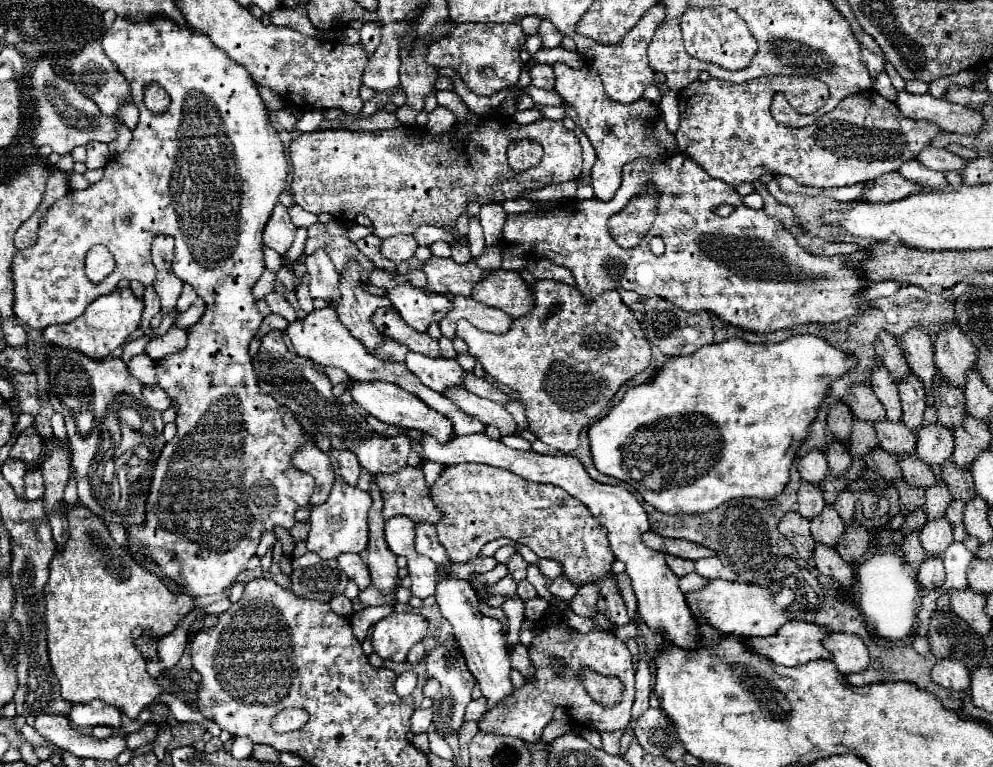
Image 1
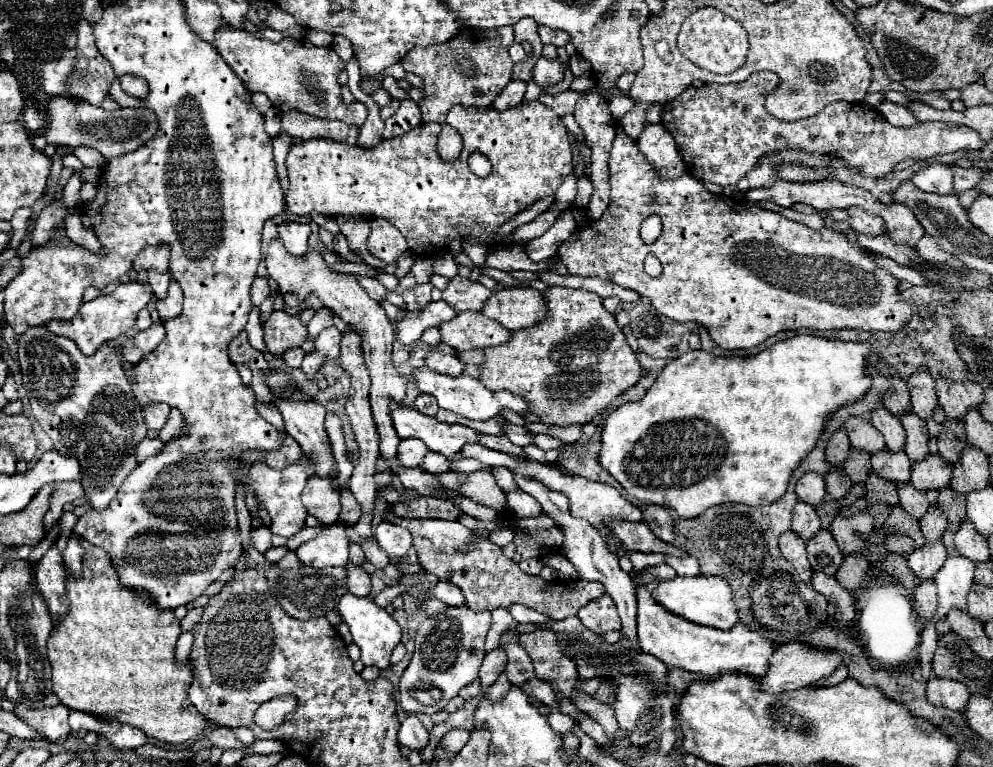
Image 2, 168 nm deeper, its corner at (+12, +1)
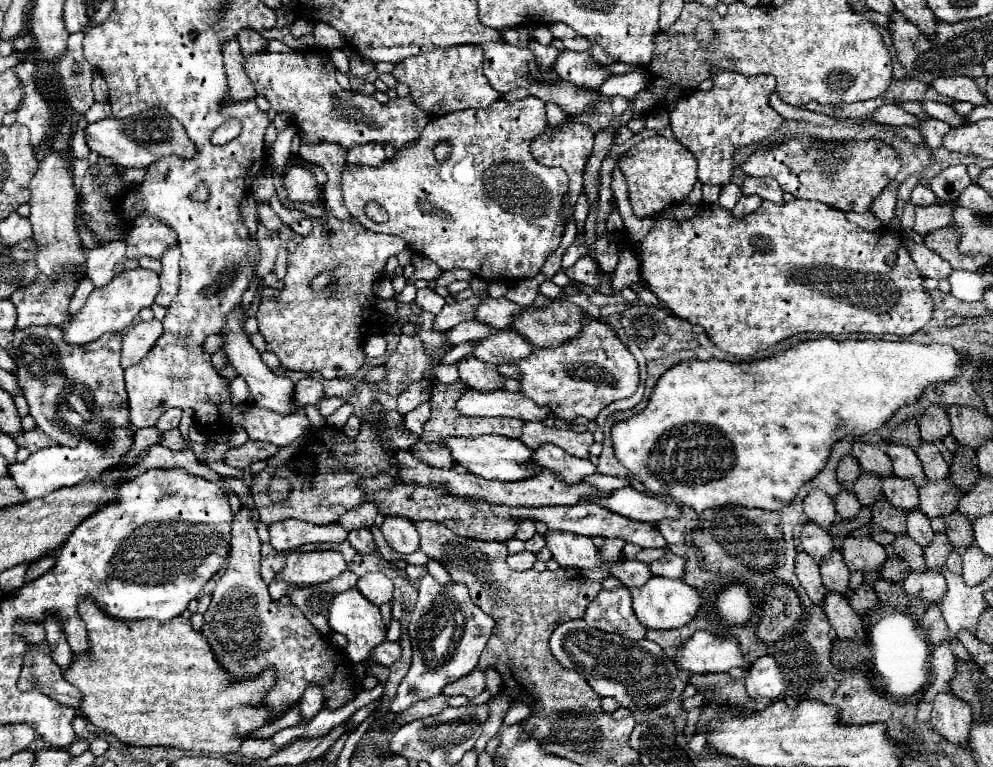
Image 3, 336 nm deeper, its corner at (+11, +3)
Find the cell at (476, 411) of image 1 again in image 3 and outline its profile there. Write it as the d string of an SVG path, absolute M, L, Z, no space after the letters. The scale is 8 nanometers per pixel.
M541 444L539 448L533 450L533 456L535 462L541 462L541 466L545 466L547 470L557 472L569 484L581 482L585 476L597 472L595 464L591 464L589 460L575 458L555 444Z

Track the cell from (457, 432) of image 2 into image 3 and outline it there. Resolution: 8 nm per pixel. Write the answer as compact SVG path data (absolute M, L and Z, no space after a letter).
M487 434L487 436L477 436L477 438L449 436L443 440L443 444L449 448L449 452L457 464L461 464L471 474L483 476L487 480L513 482L513 480L523 480L523 478L529 478L535 474L535 470L531 468L533 450L527 448L521 440L513 440L507 436L497 436L497 434Z

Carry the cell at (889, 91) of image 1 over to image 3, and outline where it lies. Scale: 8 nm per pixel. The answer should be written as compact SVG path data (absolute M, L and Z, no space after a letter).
M923 100L923 102L919 102L919 106L921 106L921 108L923 108L923 112L927 112L931 118L943 120L943 122L947 122L949 126L953 126L953 124L963 124L961 114L955 114L955 112L953 112L953 108L951 108L949 104Z

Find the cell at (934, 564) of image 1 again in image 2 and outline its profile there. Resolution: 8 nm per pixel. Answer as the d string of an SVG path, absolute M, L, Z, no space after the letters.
M924 580L924 584L920 582L920 586L914 590L914 608L922 620L926 620L926 622L934 620L934 614L938 608L934 580Z

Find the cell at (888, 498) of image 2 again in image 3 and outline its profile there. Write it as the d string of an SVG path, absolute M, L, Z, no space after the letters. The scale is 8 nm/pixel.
M881 496L871 506L871 512L873 512L873 522L885 532L891 532L891 534L905 532L905 512L899 508L893 508L893 504L885 500L885 496Z

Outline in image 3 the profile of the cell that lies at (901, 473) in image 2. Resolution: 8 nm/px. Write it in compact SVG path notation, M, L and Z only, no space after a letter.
M883 476L883 494L895 508L903 508L909 512L909 508L919 508L919 496L917 496L917 486L913 480L905 478L901 480L899 476Z

